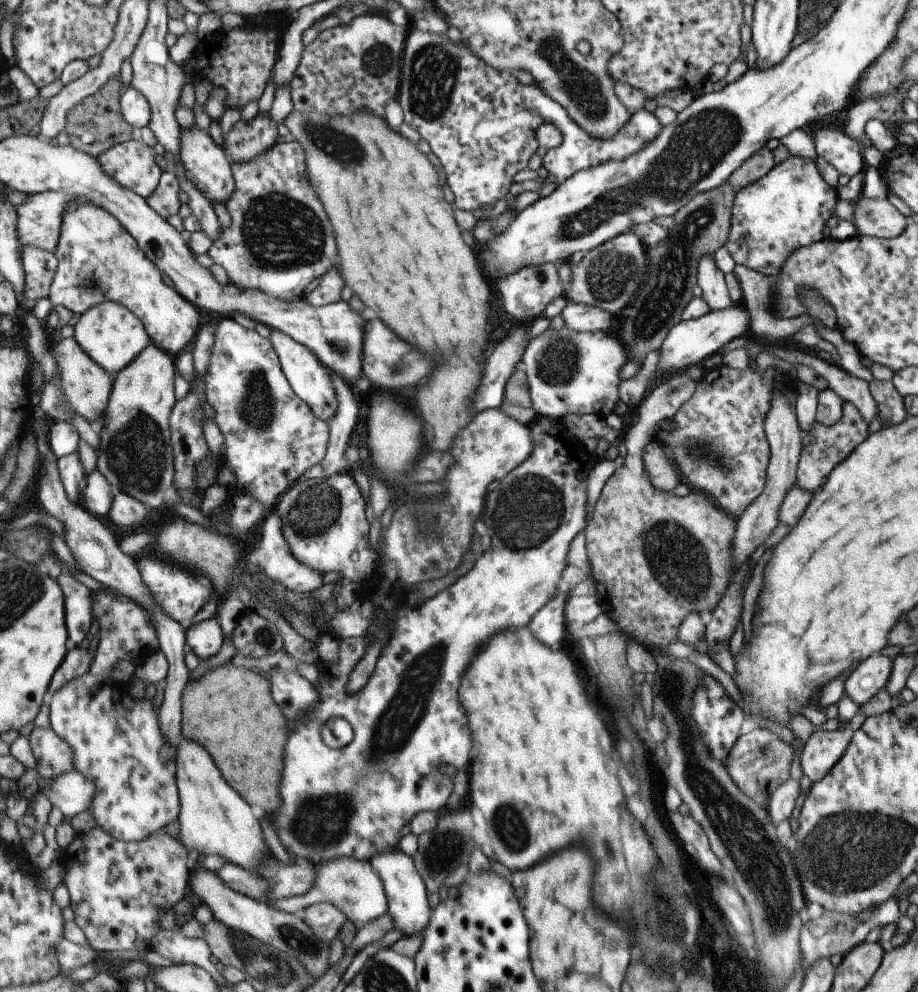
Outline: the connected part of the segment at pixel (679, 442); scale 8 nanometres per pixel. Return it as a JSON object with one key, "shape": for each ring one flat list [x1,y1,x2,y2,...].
{"shape":[[750,362,744,370,722,364,707,369,691,398,671,418,675,426,671,430,659,427,653,437,666,449,681,483,693,493,707,496,713,506,734,520,761,495,765,486,770,450,763,422,773,386,779,386,777,390,781,392,781,380,775,380,773,367,759,372]]}

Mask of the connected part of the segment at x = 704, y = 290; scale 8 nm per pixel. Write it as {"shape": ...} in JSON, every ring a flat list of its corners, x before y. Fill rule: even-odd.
{"shape":[[711,254,699,258,696,266,696,284,701,289,700,298,703,298,711,312,725,310,734,304,728,296,724,275,717,270]]}

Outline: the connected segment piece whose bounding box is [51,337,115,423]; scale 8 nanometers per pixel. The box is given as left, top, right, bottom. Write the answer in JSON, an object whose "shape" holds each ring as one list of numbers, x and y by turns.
{"shape":[[75,338,61,339,61,342,51,343,51,353,61,370,61,384,69,402,89,423,95,423,105,414,115,384,115,378,107,370,104,370,97,362,93,362,81,346,75,342]]}

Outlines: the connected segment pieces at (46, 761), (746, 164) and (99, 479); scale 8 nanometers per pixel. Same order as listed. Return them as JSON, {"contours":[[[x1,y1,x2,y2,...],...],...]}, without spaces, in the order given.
{"contours":[[[52,726,29,728,28,735,38,760,37,776,55,779,75,769,75,750]],[[766,147,759,148,759,150,753,152,749,158,745,158,739,168,731,172,726,183,731,186,731,190,737,192,741,188,745,188,749,186,749,184,759,180,759,178,767,174,773,166,772,152]],[[95,470,93,474,86,476,86,486,82,492,82,505,95,516,107,516,111,514,115,492,111,489,109,480]]]}

